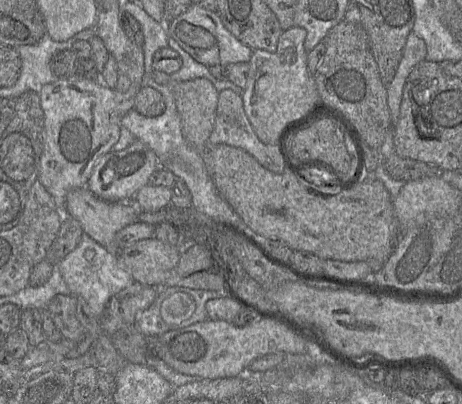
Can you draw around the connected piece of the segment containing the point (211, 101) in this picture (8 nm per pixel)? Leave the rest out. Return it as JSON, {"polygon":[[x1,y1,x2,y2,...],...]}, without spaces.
{"polygon":[[153,70,152,77,160,85,167,85,175,99,176,108,181,119,182,133,186,141,197,150,208,148,208,139,213,131,219,92,205,78,195,78,190,81,175,82,170,76,159,70]]}

